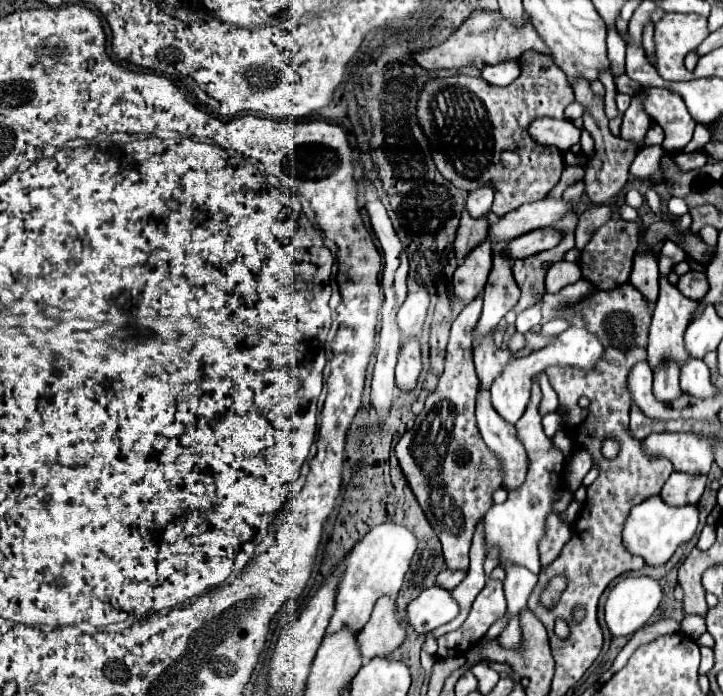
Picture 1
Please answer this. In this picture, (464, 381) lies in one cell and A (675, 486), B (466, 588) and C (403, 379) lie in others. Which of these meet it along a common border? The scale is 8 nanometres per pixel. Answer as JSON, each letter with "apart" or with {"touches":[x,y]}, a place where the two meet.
{"A":"apart","B":{"touches":[471,544]},"C":"apart"}

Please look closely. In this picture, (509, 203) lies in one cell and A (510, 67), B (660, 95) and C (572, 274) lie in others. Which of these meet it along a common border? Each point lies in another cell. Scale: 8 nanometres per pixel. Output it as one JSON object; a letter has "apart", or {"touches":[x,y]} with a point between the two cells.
{"A":{"touches":[507,84]},"B":"apart","C":"apart"}

